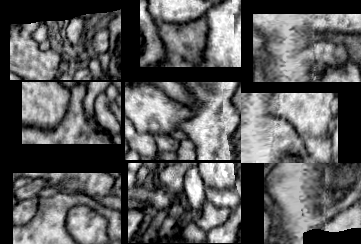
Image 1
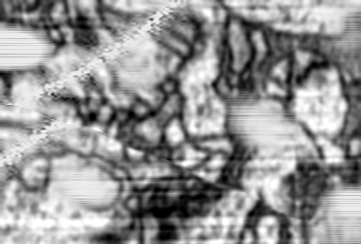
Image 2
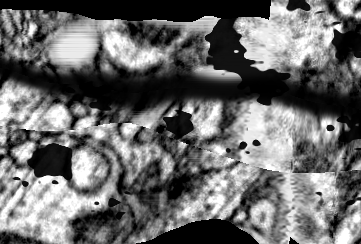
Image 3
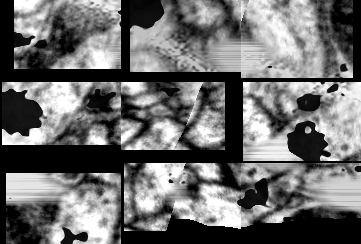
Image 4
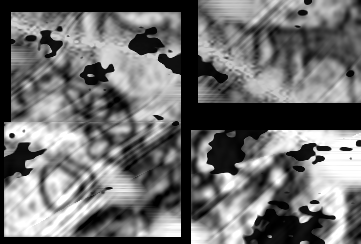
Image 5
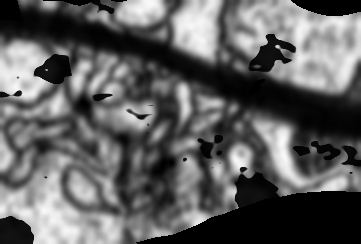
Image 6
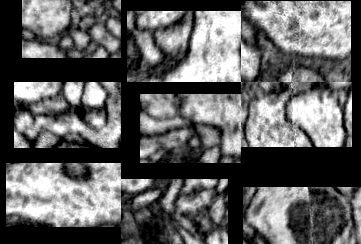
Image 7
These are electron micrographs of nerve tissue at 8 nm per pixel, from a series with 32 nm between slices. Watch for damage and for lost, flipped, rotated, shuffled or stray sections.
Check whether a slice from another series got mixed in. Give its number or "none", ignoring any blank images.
4

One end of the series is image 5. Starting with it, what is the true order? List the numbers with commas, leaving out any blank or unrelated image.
5, 3, 2, 1, 6, 7

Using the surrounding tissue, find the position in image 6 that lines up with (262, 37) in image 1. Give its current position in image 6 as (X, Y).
(231, 59)

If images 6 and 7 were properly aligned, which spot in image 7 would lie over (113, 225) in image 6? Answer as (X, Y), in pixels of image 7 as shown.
(100, 199)

